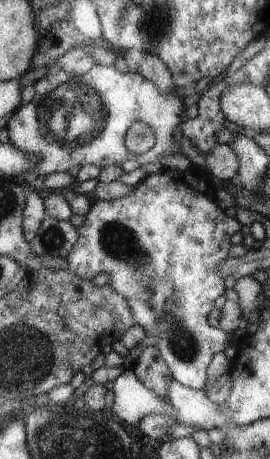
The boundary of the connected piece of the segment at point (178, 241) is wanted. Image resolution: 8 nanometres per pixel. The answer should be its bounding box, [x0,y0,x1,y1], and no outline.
[65,167,244,390]

